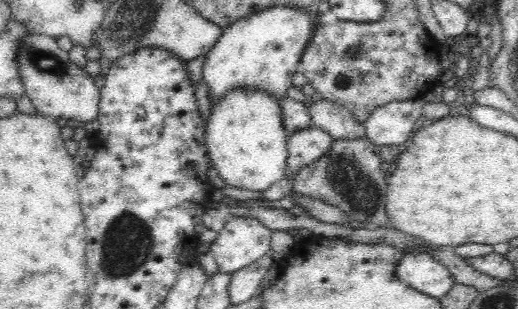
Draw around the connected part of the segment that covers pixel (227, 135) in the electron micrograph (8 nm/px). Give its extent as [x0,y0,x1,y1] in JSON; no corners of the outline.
[205,90,288,193]

